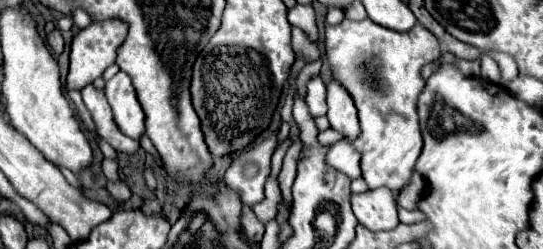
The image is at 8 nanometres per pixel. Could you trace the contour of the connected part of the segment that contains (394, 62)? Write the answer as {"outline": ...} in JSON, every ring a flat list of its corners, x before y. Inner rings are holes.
{"outline":[[370,18,348,20,340,24,324,24,324,54,330,64,332,78,338,78,346,92,354,98,360,120,360,136,354,148,360,152,362,178,368,188,386,186,400,192,412,174,422,150,422,134,416,114,416,102,426,86,422,66,440,58,442,44,424,26,416,24,410,32,398,34,378,26]]}

